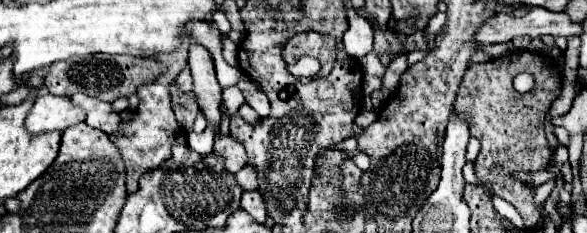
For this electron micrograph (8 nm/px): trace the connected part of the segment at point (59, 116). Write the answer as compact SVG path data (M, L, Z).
M42 92L26 116L26 130L30 130L30 134L42 134L50 130L64 132L68 126L84 122L84 118L86 112L80 106L74 106L68 96Z

